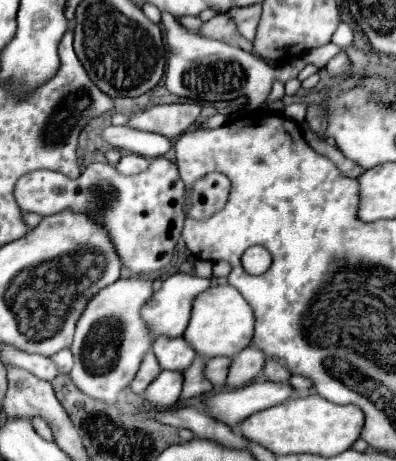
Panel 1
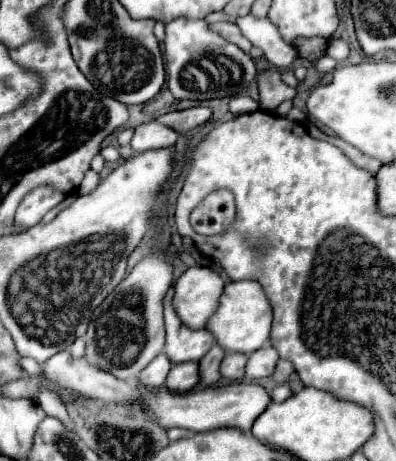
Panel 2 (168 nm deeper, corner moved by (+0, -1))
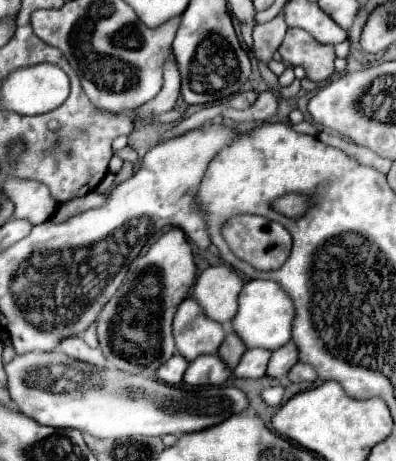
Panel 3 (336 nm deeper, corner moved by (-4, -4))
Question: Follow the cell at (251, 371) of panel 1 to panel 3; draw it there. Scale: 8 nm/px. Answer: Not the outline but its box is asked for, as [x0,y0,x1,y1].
[268,342,298,376]

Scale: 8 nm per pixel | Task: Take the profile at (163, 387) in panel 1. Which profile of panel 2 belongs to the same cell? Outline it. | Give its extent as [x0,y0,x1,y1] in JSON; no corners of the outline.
[164,361,200,393]

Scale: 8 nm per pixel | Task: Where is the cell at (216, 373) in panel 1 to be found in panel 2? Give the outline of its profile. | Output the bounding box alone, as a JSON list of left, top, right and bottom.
[220,353,248,381]

